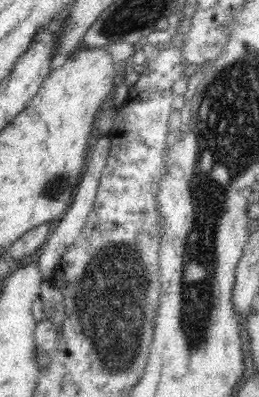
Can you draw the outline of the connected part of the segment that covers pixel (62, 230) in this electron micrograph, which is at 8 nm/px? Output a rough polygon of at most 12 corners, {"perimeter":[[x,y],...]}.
{"perimeter":[[98,135],[72,203],[38,251],[44,279],[85,228],[112,143]]}

